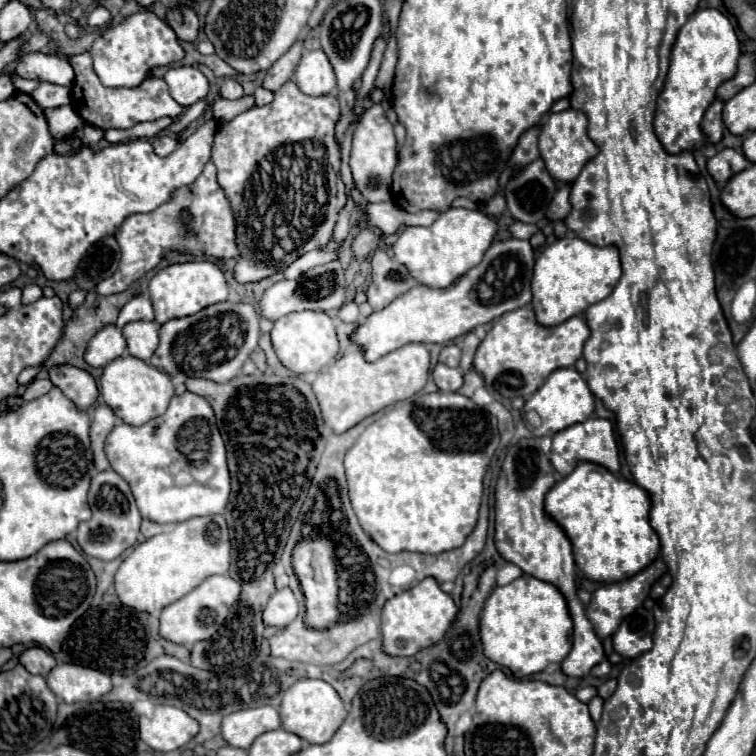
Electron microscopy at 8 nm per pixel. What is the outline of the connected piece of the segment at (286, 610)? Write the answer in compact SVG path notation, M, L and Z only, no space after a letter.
M283 588L271 596L267 608L263 610L263 624L285 628L287 624L295 620L297 612L299 612L299 606L297 606L295 596L291 594L289 588Z

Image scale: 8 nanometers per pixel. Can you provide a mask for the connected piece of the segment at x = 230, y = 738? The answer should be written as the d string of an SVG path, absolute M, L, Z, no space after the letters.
M261 706L251 710L239 710L223 718L221 736L227 744L247 750L257 736L281 726L279 712L273 706Z

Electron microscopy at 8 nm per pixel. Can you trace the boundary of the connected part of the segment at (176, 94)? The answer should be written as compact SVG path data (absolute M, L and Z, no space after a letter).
M175 66L165 74L165 82L173 100L181 106L191 106L207 96L209 82L195 66Z

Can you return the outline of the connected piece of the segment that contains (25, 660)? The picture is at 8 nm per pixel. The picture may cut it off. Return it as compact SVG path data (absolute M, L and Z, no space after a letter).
M33 646L33 648L27 648L19 654L19 664L25 666L27 672L31 674L41 674L41 676L47 676L49 670L57 664L57 660L51 656L51 652L47 652L45 648L39 648L39 646Z

